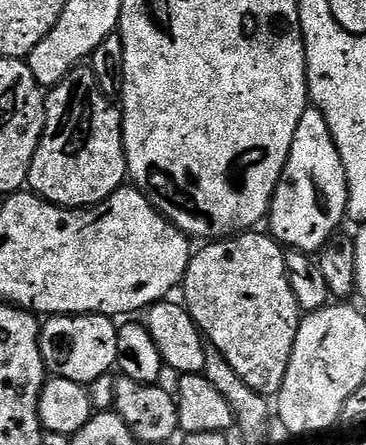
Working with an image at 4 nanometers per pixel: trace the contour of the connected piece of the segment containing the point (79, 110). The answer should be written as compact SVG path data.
M88 65L75 67L47 92L44 101L44 132L34 153L27 182L27 186L41 199L69 209L96 207L125 186L129 173L128 158L124 152L124 120L121 108L112 103L115 102L102 93Z

